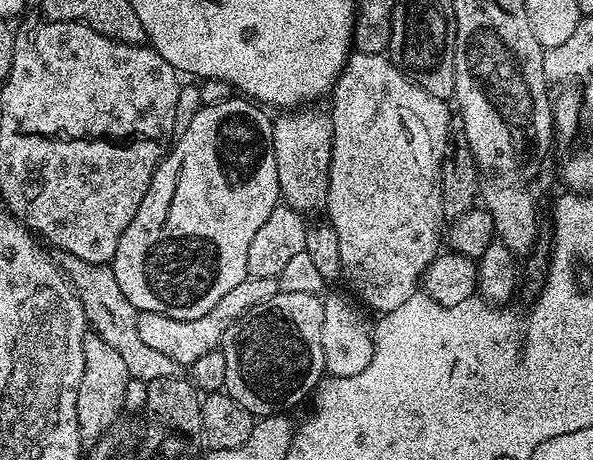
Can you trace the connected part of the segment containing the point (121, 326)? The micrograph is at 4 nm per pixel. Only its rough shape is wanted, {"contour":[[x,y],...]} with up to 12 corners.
{"contour":[[58,254],[86,324],[123,357],[130,379],[182,374],[151,349],[112,266]]}

